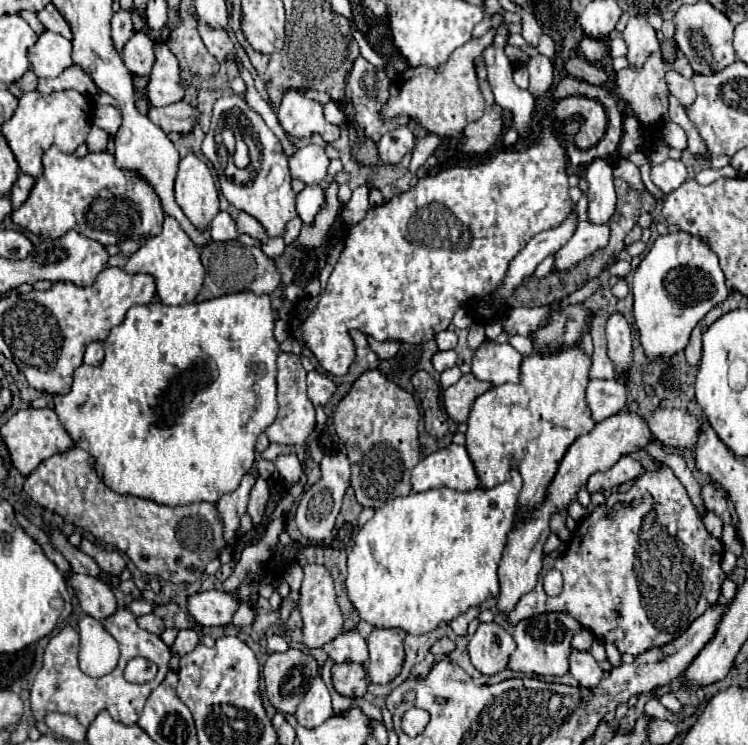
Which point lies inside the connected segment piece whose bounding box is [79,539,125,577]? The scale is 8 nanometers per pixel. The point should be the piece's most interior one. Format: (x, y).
(111, 562)

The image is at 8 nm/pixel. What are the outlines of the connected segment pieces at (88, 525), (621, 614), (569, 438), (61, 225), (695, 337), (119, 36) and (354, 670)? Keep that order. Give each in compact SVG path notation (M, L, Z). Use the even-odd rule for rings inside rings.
M79 447L43 461L27 477L23 489L35 503L89 531L99 543L127 553L139 571L159 575L171 583L195 583L201 579L207 559L217 559L221 547L225 547L223 523L213 503L169 507L141 497L119 495L101 481L95 473L93 457Z
M661 467L661 469L655 469L655 471L645 471L645 473L639 475L639 479L635 481L635 485L633 485L629 491L619 493L619 495L609 495L609 499L607 499L605 505L599 505L589 517L585 517L585 519L577 525L577 529L573 531L571 541L569 541L569 547L567 547L567 551L565 551L563 557L555 559L551 567L547 565L547 559L545 559L545 565L543 565L543 571L541 571L541 575L539 575L537 587L535 587L533 591L529 591L527 595L523 595L523 597L519 599L519 603L509 611L509 621L511 621L511 625L517 625L519 621L529 619L529 617L535 617L535 615L541 615L541 613L563 611L563 613L569 613L573 619L577 619L585 629L589 629L589 631L591 631L597 639L601 639L601 641L611 641L611 639L609 639L609 633L615 631L615 629L621 629L621 631L623 631L623 637L617 639L617 641L611 641L611 643L615 643L615 647L617 647L621 653L629 653L629 655L633 655L633 657L637 657L637 655L641 655L645 649L653 649L653 647L657 647L657 645L665 645L665 643L673 641L673 637L679 637L699 615L705 613L705 609L709 609L711 605L715 605L715 603L719 601L719 595L721 595L719 589L721 589L721 583L725 581L725 573L723 573L723 569L721 569L721 555L723 555L723 545L721 545L721 541L717 541L715 537L709 535L709 531L705 529L705 525L703 525L699 513L695 511L695 507L693 507L693 503L691 503L691 499L689 499L689 495L687 495L683 483L675 477L675 473L673 473L669 467ZM631 499L637 499L639 505L637 505L637 507L615 509L615 503L617 503L617 501L629 503ZM549 569L559 569L559 571L563 573L563 591L561 591L561 595L557 595L557 597L549 597L549 595L545 595L545 591L543 591L543 577L547 575Z
M581 343L557 353L533 353L523 359L517 385L503 383L491 387L479 395L471 407L465 447L475 463L481 487L491 489L493 485L503 483L509 477L509 471L517 467L523 477L519 517L541 503L567 447L595 427L591 409L585 401L589 369L591 357L583 351Z
M51 147L43 155L43 167L45 173L35 181L29 199L11 215L15 225L49 239L59 239L73 229L101 245L119 245L125 239L145 241L161 233L165 213L157 193L135 173L117 169L113 155L107 151L87 153L79 159Z
M713 307L697 325L695 325L695 329L693 329L693 333L691 333L691 339L689 339L689 345L685 347L685 357L687 357L687 361L691 363L691 365L697 365L699 363L699 359L701 359L701 335L703 335L703 331L717 319L717 317L721 317L721 309L719 307Z
M119 9L115 15L113 15L113 43L117 47L117 51L123 49L125 41L129 39L129 21L131 21L131 11L125 11L125 9Z
M335 663L333 665L333 687L339 695L361 699L367 693L365 669L353 663Z

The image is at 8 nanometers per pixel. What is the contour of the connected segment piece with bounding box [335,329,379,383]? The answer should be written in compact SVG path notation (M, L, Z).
M357 329L349 331L349 335L351 335L351 339L353 339L353 343L355 343L355 361L351 363L347 375L335 379L337 383L353 383L361 373L365 373L365 371L369 371L369 369L377 369L377 365L379 365L379 359L377 359L377 355L369 349L365 335L363 335L361 331L357 331Z

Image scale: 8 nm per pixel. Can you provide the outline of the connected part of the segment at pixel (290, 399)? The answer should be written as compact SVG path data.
M281 353L277 359L277 367L279 367L279 375L277 375L279 413L275 417L275 423L265 429L265 435L269 437L271 443L303 445L309 433L315 429L315 407L307 397L307 383L305 383L307 371L301 365L301 357L295 353Z

